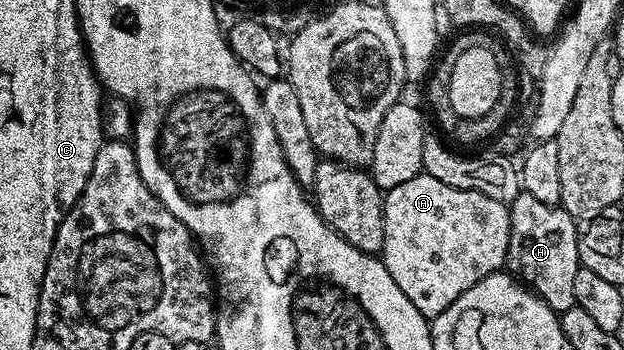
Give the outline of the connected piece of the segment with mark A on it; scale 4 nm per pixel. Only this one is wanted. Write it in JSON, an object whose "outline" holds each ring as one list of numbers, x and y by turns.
{"outline":[[424,171,415,179,407,179,407,183,399,183,399,187,388,190,384,199,385,245,380,256,399,291,415,303,415,311,425,318,432,319,447,311,467,287,475,287,479,279,498,272,505,265,509,242,509,207,506,202,487,199,487,195,479,191,447,187,447,183,439,183,439,179]]}

